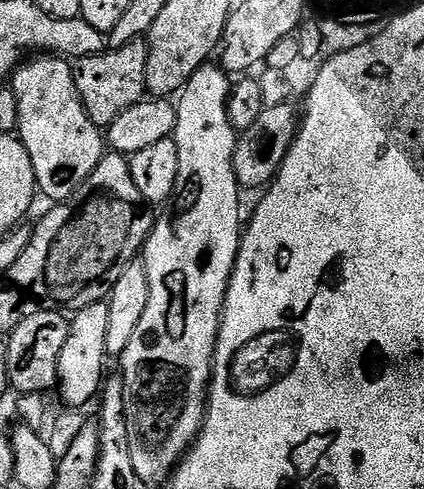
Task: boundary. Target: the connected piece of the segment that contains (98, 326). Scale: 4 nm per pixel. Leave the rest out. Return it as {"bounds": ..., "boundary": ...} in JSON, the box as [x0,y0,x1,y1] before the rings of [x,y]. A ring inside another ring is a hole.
{"bounds":[57,302,110,408],"boundary":[[[101,302],[86,306],[75,313],[70,320],[70,334],[59,355],[59,370],[57,372],[58,393],[70,408],[84,408],[91,399],[99,395],[106,374],[104,360],[108,355],[106,346],[106,329],[110,327],[110,310],[107,303]]]}

